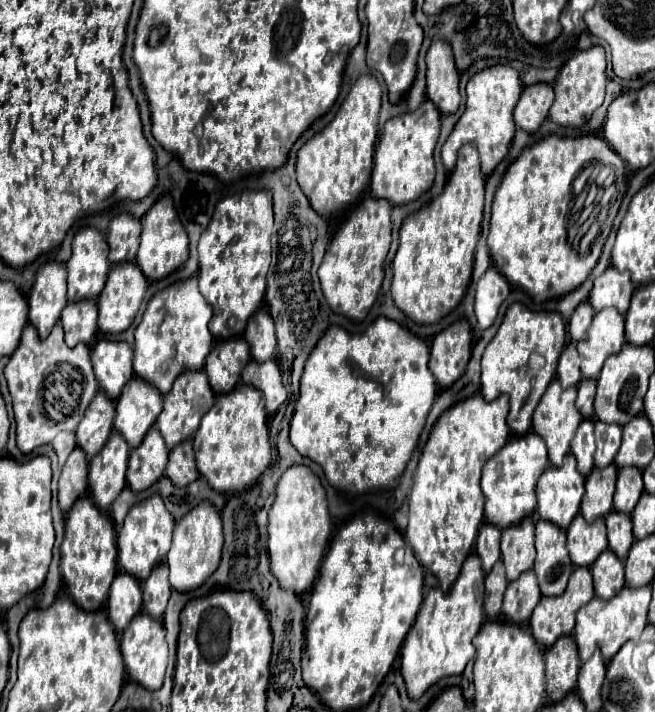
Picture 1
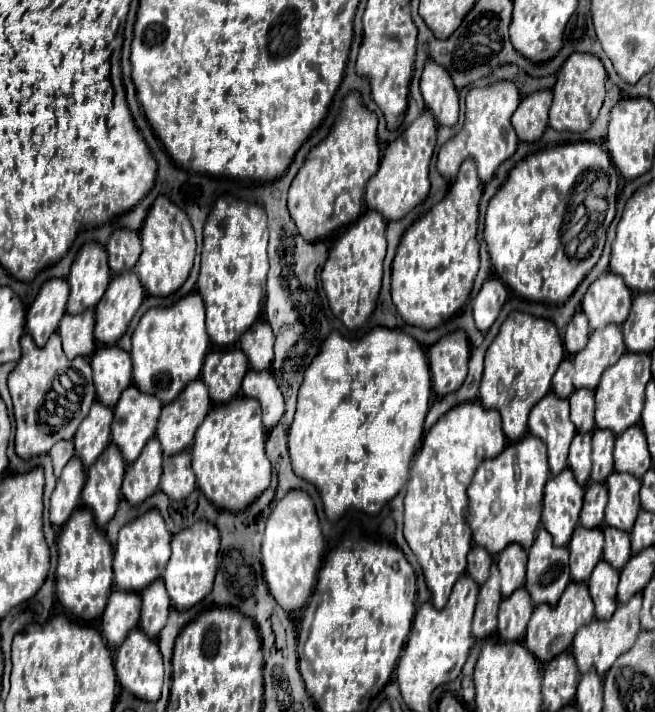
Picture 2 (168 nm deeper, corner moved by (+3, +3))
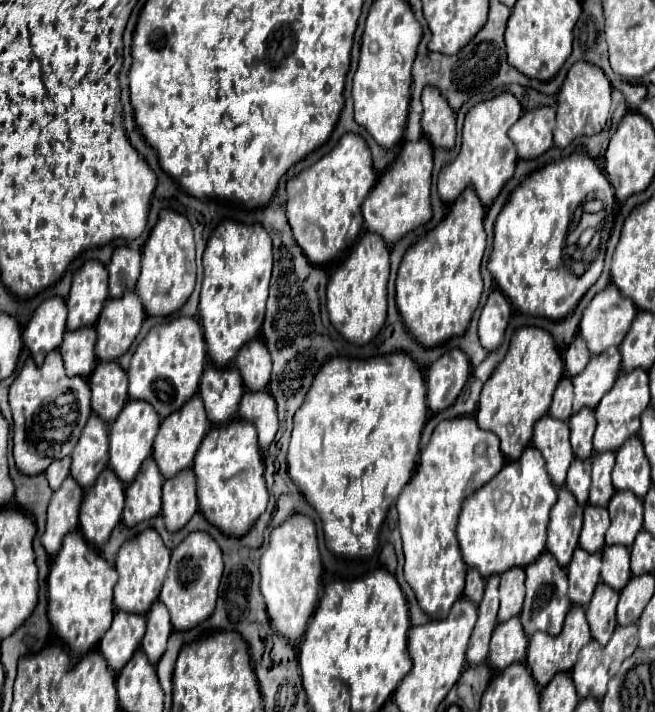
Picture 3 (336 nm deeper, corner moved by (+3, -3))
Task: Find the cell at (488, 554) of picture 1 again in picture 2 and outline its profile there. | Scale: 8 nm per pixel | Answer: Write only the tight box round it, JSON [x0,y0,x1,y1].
[466,548,492,584]

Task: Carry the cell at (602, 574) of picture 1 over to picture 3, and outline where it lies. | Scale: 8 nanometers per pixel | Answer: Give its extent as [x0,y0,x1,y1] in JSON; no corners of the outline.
[586,584,618,644]

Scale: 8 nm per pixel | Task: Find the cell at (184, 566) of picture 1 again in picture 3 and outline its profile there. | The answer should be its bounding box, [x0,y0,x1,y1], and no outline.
[160,532,222,630]

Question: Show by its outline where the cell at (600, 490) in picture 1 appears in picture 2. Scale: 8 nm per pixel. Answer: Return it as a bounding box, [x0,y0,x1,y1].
[580,482,608,528]

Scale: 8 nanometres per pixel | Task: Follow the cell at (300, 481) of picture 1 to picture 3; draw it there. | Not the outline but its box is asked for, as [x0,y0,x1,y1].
[260,512,322,642]

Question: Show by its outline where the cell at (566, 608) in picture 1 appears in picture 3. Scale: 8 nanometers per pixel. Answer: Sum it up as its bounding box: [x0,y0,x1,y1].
[526,604,592,686]

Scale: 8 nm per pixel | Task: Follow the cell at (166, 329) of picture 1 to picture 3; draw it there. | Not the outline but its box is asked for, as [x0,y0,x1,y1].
[128,318,204,418]

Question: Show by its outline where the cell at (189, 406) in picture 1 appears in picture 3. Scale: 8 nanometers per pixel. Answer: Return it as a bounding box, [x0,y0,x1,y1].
[152,394,210,478]

